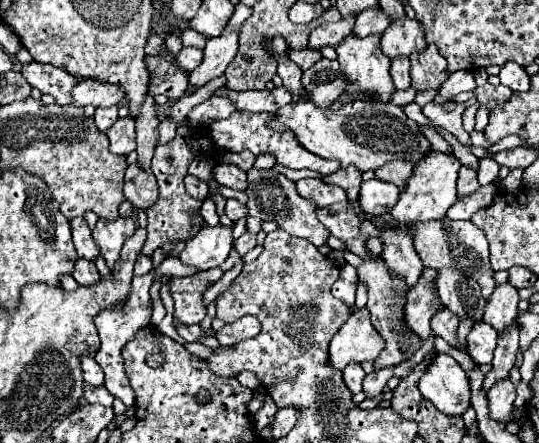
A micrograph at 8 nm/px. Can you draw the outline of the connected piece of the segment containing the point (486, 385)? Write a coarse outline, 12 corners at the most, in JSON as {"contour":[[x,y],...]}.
{"contour":[[513,324],[509,338],[495,348],[493,368],[485,376],[481,392],[489,392],[499,380],[509,378],[515,364],[519,336]]}

